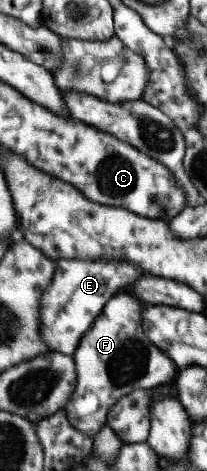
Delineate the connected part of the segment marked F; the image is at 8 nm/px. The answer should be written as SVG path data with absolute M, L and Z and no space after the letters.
M125 291L111 296L102 307L101 313L93 320L93 324L82 336L72 353L76 378L74 388L64 409L68 424L79 433L93 438L106 423L107 410L121 396L133 390L149 390L151 387L172 382L178 368L170 356L159 351L141 330L140 309L144 303Z

